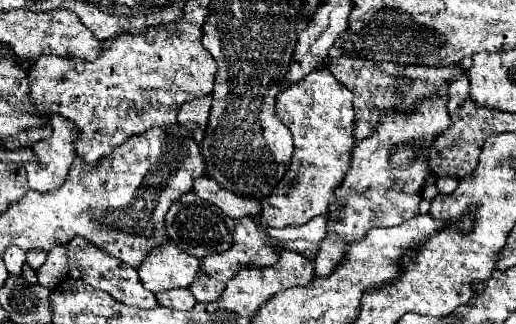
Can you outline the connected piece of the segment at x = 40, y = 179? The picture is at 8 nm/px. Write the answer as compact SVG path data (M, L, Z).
M49 116L49 126L61 128L61 138L57 140L57 136L51 134L51 138L37 142L33 146L37 160L25 166L29 186L41 192L61 188L67 178L67 170L75 160L73 140L77 138L77 128L73 128L73 122L63 116Z

